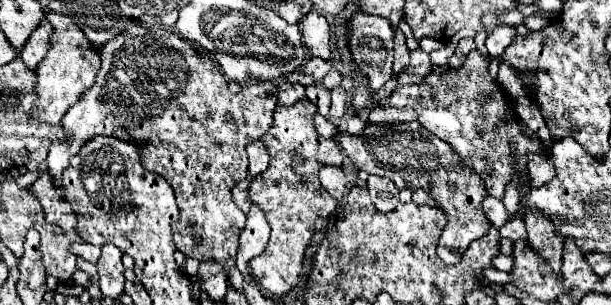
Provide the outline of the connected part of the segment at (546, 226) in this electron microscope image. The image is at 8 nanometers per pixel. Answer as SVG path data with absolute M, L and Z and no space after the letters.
M528 211L524 217L524 223L526 223L530 247L550 263L552 271L558 273L558 277L562 277L560 267L562 267L562 245L564 243L562 243L562 237L556 235L550 219L538 211Z

